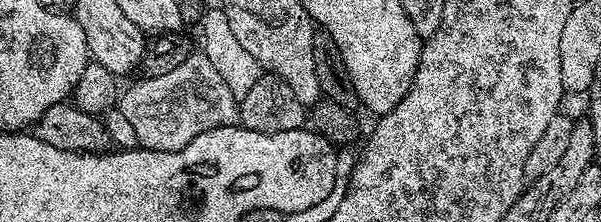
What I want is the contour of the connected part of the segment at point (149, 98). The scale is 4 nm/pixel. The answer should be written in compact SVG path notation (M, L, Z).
M204 53L189 55L187 61L175 65L171 73L141 77L138 83L120 92L119 108L135 129L140 146L152 151L178 151L183 145L195 141L199 133L232 127L239 119L238 96L227 89L227 81L219 77L215 65L211 65Z

